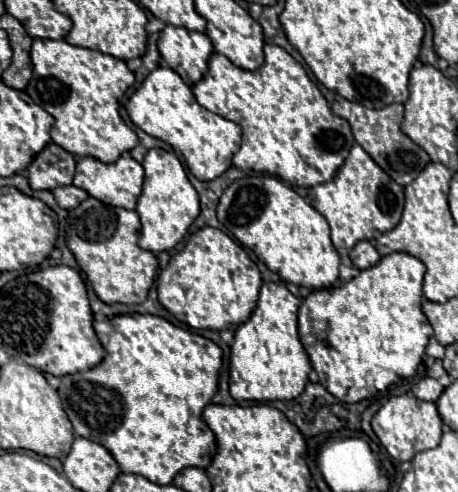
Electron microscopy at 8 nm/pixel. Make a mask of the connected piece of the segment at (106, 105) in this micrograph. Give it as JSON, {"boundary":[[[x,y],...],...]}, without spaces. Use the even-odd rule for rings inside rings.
{"boundary":[[[36,38],[32,44],[32,52],[30,52],[30,60],[34,66],[34,76],[28,82],[26,94],[44,110],[48,110],[54,116],[54,126],[50,130],[52,140],[62,146],[66,152],[74,154],[74,156],[92,156],[100,162],[112,164],[116,162],[122,152],[132,150],[134,146],[138,146],[138,136],[132,128],[126,126],[126,122],[120,118],[120,104],[118,100],[124,96],[124,92],[134,84],[134,72],[126,66],[124,60],[114,58],[110,54],[102,54],[96,50],[88,50],[88,48],[80,48],[80,46],[72,46],[66,40],[40,40]]]}

